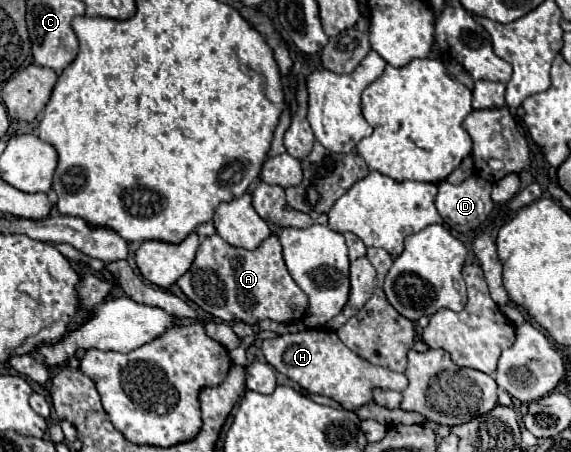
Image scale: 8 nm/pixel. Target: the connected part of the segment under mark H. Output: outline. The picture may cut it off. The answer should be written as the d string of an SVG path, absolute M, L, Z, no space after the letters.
M327 328L303 330L297 334L279 334L277 338L263 340L261 352L277 372L285 374L303 390L311 394L329 396L341 402L347 410L355 410L363 404L373 402L371 398L373 388L391 388L401 392L407 386L405 374L369 364L367 360L359 358L355 352L345 348L345 344L337 338L337 334Z

